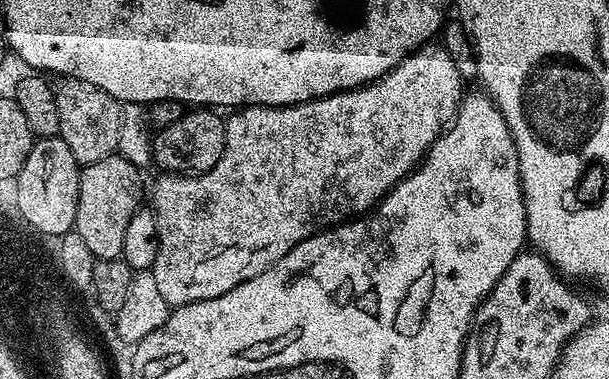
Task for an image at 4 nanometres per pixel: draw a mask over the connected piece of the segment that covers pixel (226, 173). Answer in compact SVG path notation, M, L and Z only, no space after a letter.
M431 42L418 49L417 52L404 57L388 74L380 80L373 80L371 84L363 84L361 88L349 88L346 92L337 92L331 96L319 96L317 100L309 100L303 104L291 104L280 108L271 108L268 104L251 104L231 111L225 117L226 145L224 154L220 154L220 162L212 166L210 172L197 174L162 174L154 184L154 204L152 211L156 218L158 231L158 249L156 262L152 273L155 276L157 289L161 297L171 306L191 304L208 298L220 298L220 294L228 294L240 282L248 278L256 278L264 270L268 270L292 246L304 242L318 232L325 232L327 228L343 223L351 217L358 218L377 208L380 201L401 182L405 176L413 172L423 160L426 151L437 142L439 136L449 128L454 117L458 114L458 107L462 104L464 87L462 88L462 72L454 61L454 56L446 48L441 48L438 42Z

